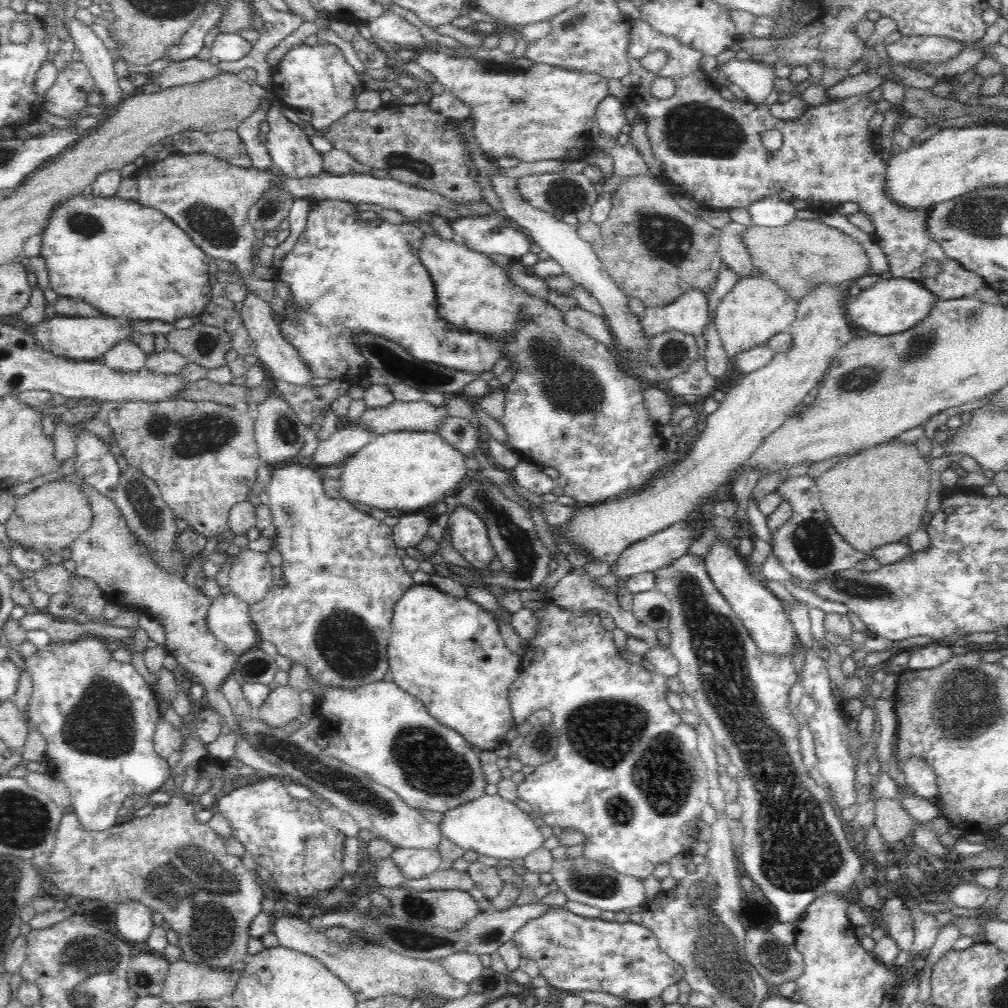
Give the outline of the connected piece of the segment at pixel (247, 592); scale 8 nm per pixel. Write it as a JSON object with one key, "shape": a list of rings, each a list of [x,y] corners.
{"shape":[[[242,549],[233,557],[228,590],[249,608],[259,603],[274,586],[272,568],[266,553]]]}

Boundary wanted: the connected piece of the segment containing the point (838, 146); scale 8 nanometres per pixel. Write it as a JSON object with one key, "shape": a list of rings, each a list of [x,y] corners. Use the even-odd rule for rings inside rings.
{"shape":[[[644,19],[632,20],[632,28],[631,28],[631,41],[628,47],[627,57],[629,58],[629,66],[631,67],[631,72],[638,74],[640,78],[642,78],[640,88],[638,88],[638,96],[642,99],[642,102],[646,104],[642,115],[645,118],[649,145],[652,149],[652,154],[654,154],[654,159],[656,159],[656,163],[658,163],[659,170],[662,170],[662,174],[664,176],[668,176],[670,178],[670,182],[674,184],[674,186],[678,186],[680,190],[684,190],[684,194],[686,197],[692,198],[703,206],[706,211],[709,211],[714,208],[721,208],[725,211],[729,211],[737,208],[748,208],[751,204],[766,198],[767,196],[778,195],[783,190],[787,190],[792,194],[793,199],[795,200],[805,200],[808,204],[810,202],[818,202],[828,204],[838,204],[841,205],[843,202],[856,202],[858,206],[860,206],[859,210],[862,212],[866,212],[868,216],[870,216],[872,222],[874,222],[874,226],[876,226],[875,232],[873,234],[874,239],[876,240],[877,245],[882,249],[882,252],[888,258],[891,268],[891,273],[894,276],[897,276],[898,279],[912,279],[916,281],[916,283],[920,283],[920,285],[924,285],[924,288],[928,289],[932,295],[934,295],[934,300],[952,300],[959,299],[960,297],[972,297],[976,292],[985,289],[987,286],[986,282],[981,276],[978,276],[975,272],[970,272],[968,269],[965,269],[960,263],[957,261],[953,261],[951,258],[946,257],[944,254],[943,248],[932,238],[932,235],[929,234],[929,228],[927,225],[928,220],[928,209],[926,208],[906,208],[901,206],[899,202],[892,200],[885,191],[885,184],[887,181],[887,159],[881,152],[874,150],[873,146],[873,135],[869,132],[869,122],[873,117],[873,114],[876,112],[876,105],[870,101],[868,95],[860,95],[853,96],[850,98],[846,98],[844,100],[841,99],[830,99],[820,105],[809,105],[804,114],[801,117],[798,117],[796,120],[783,121],[777,119],[769,109],[769,106],[762,104],[754,104],[750,102],[741,102],[741,101],[727,101],[725,100],[718,91],[714,91],[710,89],[708,86],[708,78],[706,78],[707,74],[700,68],[700,58],[703,54],[680,42],[675,36],[666,36],[661,32],[658,32],[655,28],[652,28],[648,22]],[[652,50],[665,50],[669,54],[668,62],[664,68],[661,68],[658,72],[648,72],[642,65],[641,60],[648,54],[648,52],[652,52]],[[657,78],[668,78],[674,81],[675,84],[675,93],[674,96],[671,96],[667,99],[659,99],[656,98],[651,93],[651,84]],[[766,130],[780,130],[780,133],[784,136],[784,142],[782,148],[773,153],[768,153],[764,145],[762,145],[762,134],[766,132]],[[939,259],[941,262],[941,266],[943,266],[943,271],[937,277],[926,277],[920,273],[920,266],[926,262],[926,260],[934,260]]]}

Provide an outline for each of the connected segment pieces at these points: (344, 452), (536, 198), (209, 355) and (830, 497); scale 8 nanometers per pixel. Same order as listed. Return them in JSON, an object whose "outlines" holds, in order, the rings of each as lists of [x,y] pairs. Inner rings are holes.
{"outlines":[[[[353,421],[351,426],[337,429],[328,438],[318,438],[312,461],[322,469],[334,466],[350,457],[356,450],[360,450],[362,446],[366,446],[372,437],[374,435],[368,433],[368,429],[364,429],[360,423]]],[[[568,169],[558,173],[525,175],[517,180],[517,187],[528,204],[576,227],[591,220],[591,208],[598,198],[598,193],[588,177]]],[[[195,320],[189,330],[174,330],[167,336],[169,350],[180,354],[187,364],[195,363],[204,372],[226,366],[231,337],[224,331]]],[[[896,440],[886,442],[857,455],[842,458],[836,466],[822,473],[816,479],[819,499],[830,524],[838,535],[856,551],[871,556],[874,549],[882,548],[887,544],[900,543],[902,538],[925,528],[922,516],[926,514],[930,494],[928,466],[915,445]]]]}

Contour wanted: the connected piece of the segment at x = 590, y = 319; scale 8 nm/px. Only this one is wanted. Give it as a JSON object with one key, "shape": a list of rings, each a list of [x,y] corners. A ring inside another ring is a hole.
{"shape":[[[579,306],[563,312],[562,318],[564,324],[569,328],[580,330],[580,332],[587,334],[597,344],[607,346],[611,351],[613,345],[616,345],[612,340],[611,331],[605,322],[605,317],[592,314]]]}

